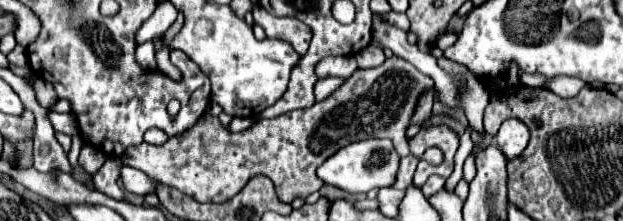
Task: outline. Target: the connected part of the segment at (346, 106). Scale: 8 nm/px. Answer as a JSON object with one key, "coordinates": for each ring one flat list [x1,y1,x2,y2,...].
{"coordinates":[[392,56,384,64,370,68,370,70,358,70,354,72,346,84,342,84,332,96,328,96,322,102,316,102,312,108,304,110,292,110,288,114,282,114,272,120,258,120,244,132,228,132,218,118,212,118,210,114,204,114,198,124,188,130,182,136,168,138,162,146,152,146,142,142,138,148,130,148,126,156,120,156,122,164,132,166,136,170,142,170,152,180,168,184,178,188,180,192,196,198,198,202,226,202,232,196,236,196,250,178,254,176,268,176,274,182,276,194,282,202,292,202,294,198,306,198,312,192,318,192,322,188,322,180,316,176,316,168,330,158,334,152,344,148,346,144,366,140,366,138,390,138,394,142,394,148,400,156,408,156,408,142,406,142,406,128,410,124,410,118,414,114,414,106,420,98,420,94,428,88,432,88,434,82,430,76,418,72,414,66,410,66,406,60]]}

